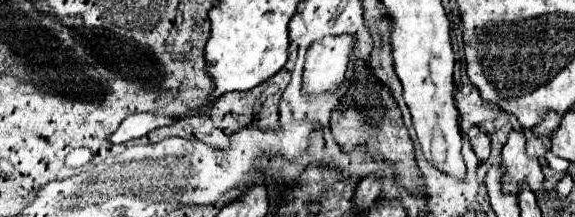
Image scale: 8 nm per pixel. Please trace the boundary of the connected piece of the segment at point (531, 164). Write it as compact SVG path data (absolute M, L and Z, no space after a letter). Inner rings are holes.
M510 131L508 143L502 149L502 165L506 169L504 189L518 195L518 185L528 183L536 195L542 195L544 175L538 159L526 155L526 137L524 133Z

